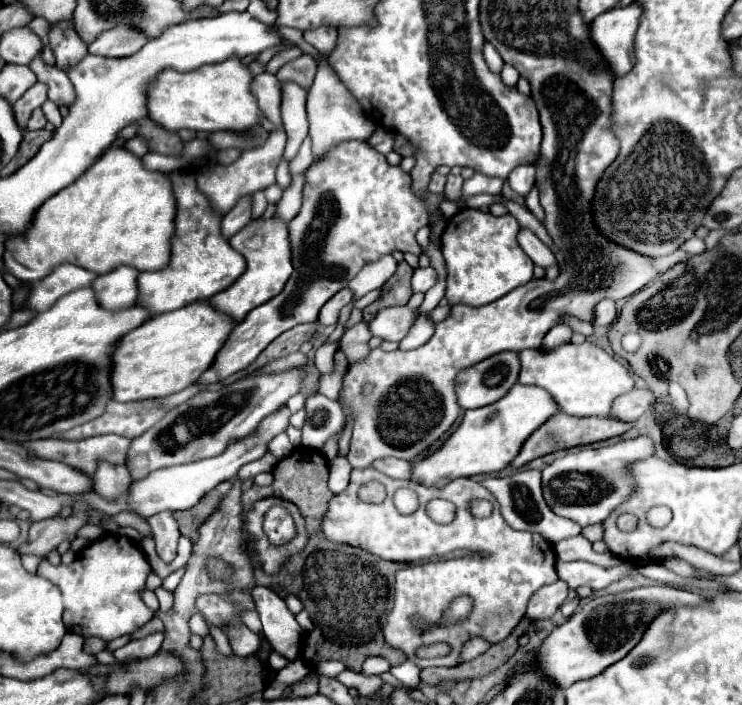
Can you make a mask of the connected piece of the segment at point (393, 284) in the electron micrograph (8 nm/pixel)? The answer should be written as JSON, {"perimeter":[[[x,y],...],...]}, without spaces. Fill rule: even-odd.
{"perimeter":[[[398,263],[396,273],[382,285],[382,297],[368,305],[364,309],[364,321],[372,321],[376,317],[376,313],[384,307],[394,307],[394,305],[406,305],[408,299],[412,297],[412,287],[410,287],[410,277],[412,277],[414,269],[408,263]]]}

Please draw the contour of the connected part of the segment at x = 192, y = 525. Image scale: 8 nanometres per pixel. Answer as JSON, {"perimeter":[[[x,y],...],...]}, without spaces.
{"perimeter":[[[220,483],[216,485],[208,495],[204,495],[204,499],[186,511],[176,511],[174,519],[178,523],[178,529],[182,535],[188,535],[190,541],[196,541],[196,531],[200,529],[200,523],[204,523],[204,519],[208,519],[208,515],[212,515],[212,511],[216,511],[216,507],[220,505],[220,499],[224,499],[224,495],[230,491],[232,483]]]}

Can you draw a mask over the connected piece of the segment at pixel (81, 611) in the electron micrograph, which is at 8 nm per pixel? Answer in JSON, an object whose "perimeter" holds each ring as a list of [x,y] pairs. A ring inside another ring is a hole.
{"perimeter":[[[104,535],[82,549],[72,565],[54,567],[48,561],[42,561],[36,573],[58,585],[64,597],[64,625],[68,631],[82,637],[112,641],[134,633],[154,617],[154,611],[140,599],[140,591],[144,589],[152,567],[142,549],[128,537]]]}

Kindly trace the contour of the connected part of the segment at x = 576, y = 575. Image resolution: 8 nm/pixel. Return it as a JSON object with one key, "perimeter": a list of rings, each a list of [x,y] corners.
{"perimeter":[[[572,561],[556,563],[556,573],[560,579],[568,583],[570,589],[576,589],[580,585],[590,585],[592,589],[602,589],[608,587],[610,583],[616,583],[621,578],[628,575],[631,571],[637,570],[639,564],[630,561],[611,568],[601,568],[584,561]]]}

